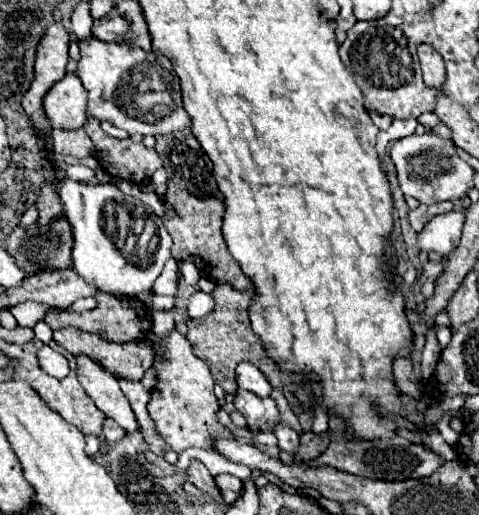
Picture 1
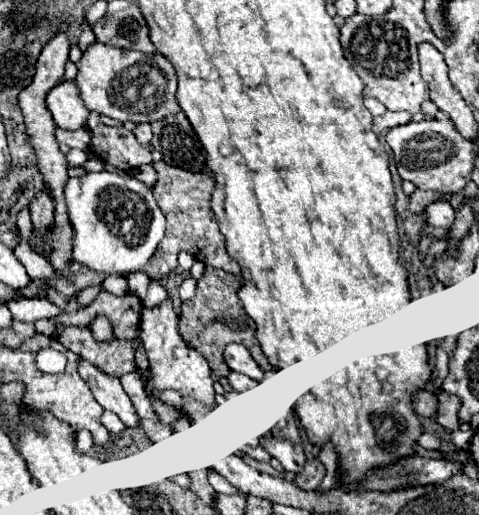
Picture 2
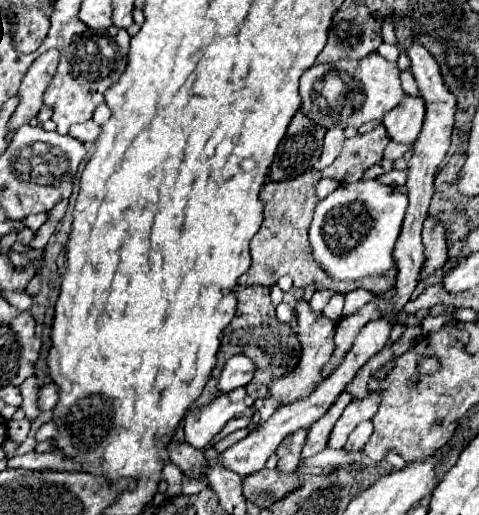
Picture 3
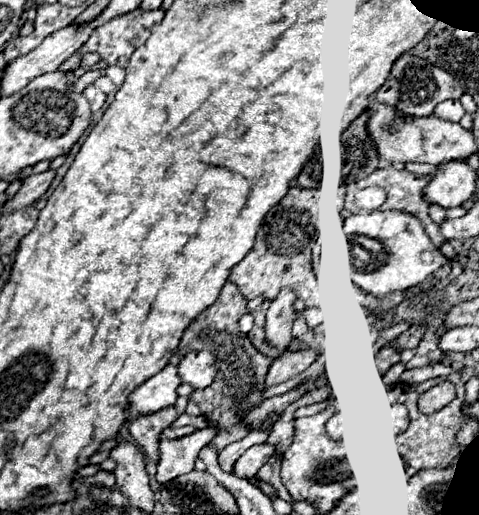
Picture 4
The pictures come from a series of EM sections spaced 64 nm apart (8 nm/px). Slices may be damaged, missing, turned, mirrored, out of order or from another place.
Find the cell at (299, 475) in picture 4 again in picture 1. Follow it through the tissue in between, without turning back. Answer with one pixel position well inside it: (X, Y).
(64, 396)

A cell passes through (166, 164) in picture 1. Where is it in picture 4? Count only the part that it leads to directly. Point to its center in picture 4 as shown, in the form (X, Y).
(351, 158)

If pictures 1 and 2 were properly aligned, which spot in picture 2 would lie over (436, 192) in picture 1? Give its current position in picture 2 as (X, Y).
(430, 176)

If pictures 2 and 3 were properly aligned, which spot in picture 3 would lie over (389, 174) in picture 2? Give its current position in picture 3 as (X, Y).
(83, 189)

